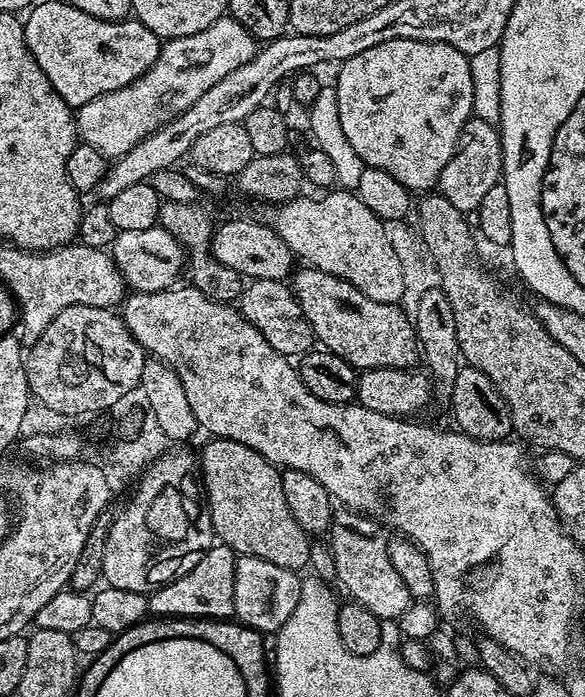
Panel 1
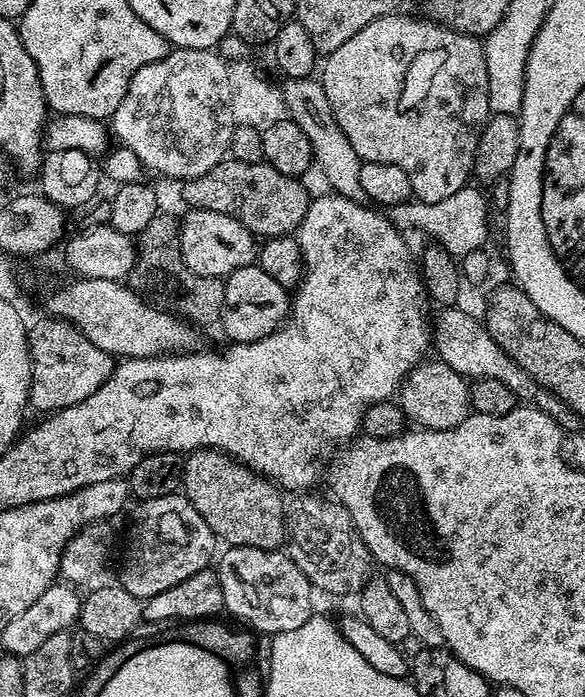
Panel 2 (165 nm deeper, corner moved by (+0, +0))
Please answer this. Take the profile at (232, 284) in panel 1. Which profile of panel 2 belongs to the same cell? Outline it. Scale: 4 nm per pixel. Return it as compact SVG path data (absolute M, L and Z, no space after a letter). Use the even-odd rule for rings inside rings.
M167 210L157 212L146 230L140 232L135 246L136 261L132 273L126 278L129 288L135 288L141 294L153 292L156 296L168 296L167 307L193 325L220 324L224 305L224 280L218 276L194 274L194 270L186 266L180 249L180 225L177 217L172 217Z

